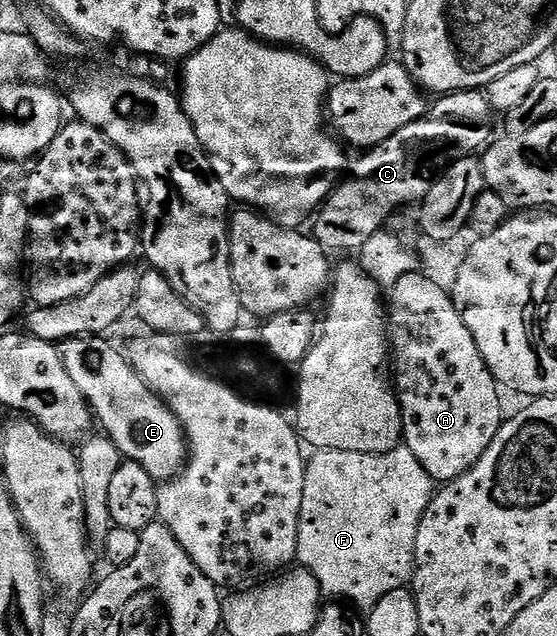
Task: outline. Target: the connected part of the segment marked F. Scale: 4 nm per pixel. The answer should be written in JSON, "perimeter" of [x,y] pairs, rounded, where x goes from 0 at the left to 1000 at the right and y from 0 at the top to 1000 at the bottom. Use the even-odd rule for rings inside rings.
{"perimeter":[[[724,700],[693,712],[643,712],[592,703],[569,708],[562,715],[567,717],[551,723],[546,737],[549,756],[531,877],[537,890],[571,912],[583,937],[664,958],[679,951],[693,932],[738,918],[740,899],[747,895],[750,825],[776,786],[779,761],[765,737],[750,731],[750,719]]]}

